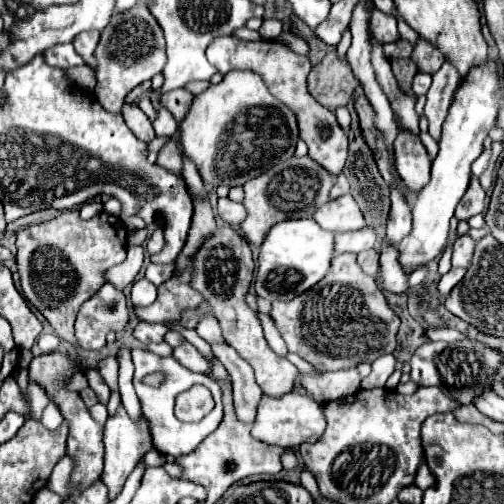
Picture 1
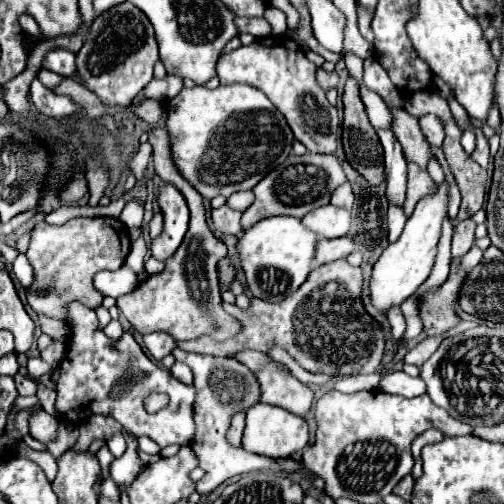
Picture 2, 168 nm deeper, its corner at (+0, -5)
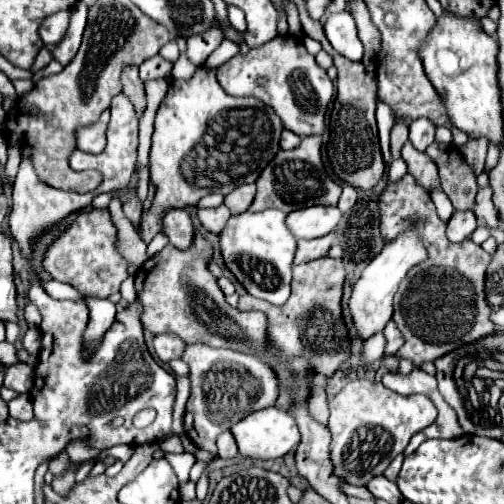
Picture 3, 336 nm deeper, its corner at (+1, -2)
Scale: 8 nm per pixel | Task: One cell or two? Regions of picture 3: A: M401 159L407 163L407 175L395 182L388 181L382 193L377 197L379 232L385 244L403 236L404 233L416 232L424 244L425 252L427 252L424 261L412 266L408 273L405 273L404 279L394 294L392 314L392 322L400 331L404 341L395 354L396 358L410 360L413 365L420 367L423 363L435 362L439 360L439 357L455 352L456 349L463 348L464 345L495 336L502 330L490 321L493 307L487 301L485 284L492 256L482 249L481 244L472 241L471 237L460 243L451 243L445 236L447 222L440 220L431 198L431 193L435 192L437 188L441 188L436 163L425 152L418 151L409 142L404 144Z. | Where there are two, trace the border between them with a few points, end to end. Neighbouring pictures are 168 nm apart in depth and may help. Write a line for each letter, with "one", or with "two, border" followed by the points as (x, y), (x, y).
A: two, border (407, 174), (418, 185), (430, 194)

